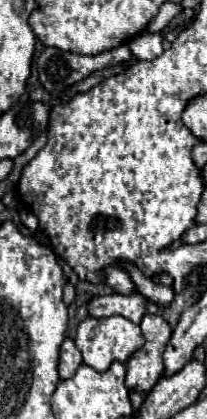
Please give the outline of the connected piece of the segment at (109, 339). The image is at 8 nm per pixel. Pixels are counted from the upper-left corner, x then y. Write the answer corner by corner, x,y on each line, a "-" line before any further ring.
120,315
100,317
100,319
96,319
96,317
84,319
78,325
78,333
76,333
74,341
76,341
76,347
82,351
84,363
94,367
96,371
106,371
110,367
110,363
116,359
120,363
126,363
126,359
144,345
144,337
140,333
140,327

